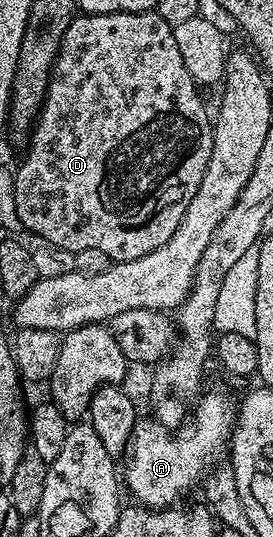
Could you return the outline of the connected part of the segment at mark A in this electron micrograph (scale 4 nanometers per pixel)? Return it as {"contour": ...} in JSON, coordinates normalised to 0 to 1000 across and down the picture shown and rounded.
{"contour":[[[758,732],[729,747],[729,756],[707,762],[692,780],[630,803],[615,793],[586,791],[564,780],[513,782],[495,793],[495,806],[480,814],[473,849],[465,858],[465,888],[458,881],[458,903],[480,909],[480,918],[505,939],[560,950],[608,948],[637,942],[700,909],[725,905],[758,888],[777,873],[802,864],[810,845],[839,829],[839,816],[853,806],[868,769],[853,760],[853,747],[817,732]]]}

